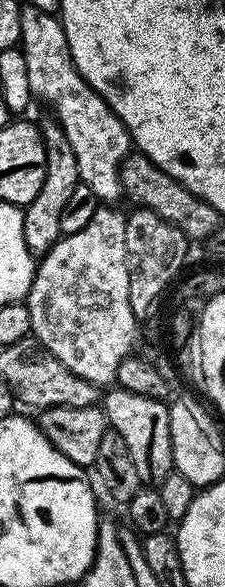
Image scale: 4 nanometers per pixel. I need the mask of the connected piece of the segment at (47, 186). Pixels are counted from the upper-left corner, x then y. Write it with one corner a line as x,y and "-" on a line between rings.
53,120
41,123
42,139
44,140
44,184
40,184
40,192
36,192
36,200
32,200
23,211
24,238
26,247
36,256
41,256
51,249
61,237
60,217
65,202
72,197
72,192
79,186
76,155
72,152
72,144
68,144
68,136

